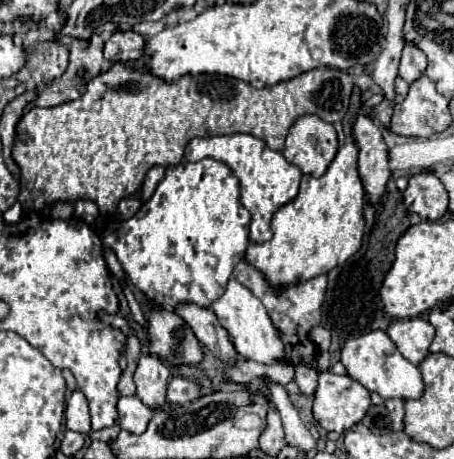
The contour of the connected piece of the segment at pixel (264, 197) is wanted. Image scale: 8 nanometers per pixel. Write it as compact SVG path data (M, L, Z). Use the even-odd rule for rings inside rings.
M231 134L231 136L213 136L213 138L193 138L185 148L185 158L197 162L203 158L215 158L225 162L241 186L241 204L251 212L251 242L271 240L271 216L285 204L289 204L299 192L301 170L295 164L289 164L281 152L267 148L261 138L251 134Z

